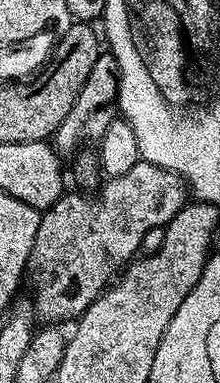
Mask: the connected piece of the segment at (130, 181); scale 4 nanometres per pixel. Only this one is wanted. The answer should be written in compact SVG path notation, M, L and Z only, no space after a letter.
M142 158L125 174L104 179L94 195L70 192L40 215L37 238L27 262L29 282L31 278L35 291L34 315L51 326L70 316L82 316L116 273L136 259L145 234L166 228L189 200L186 180Z

